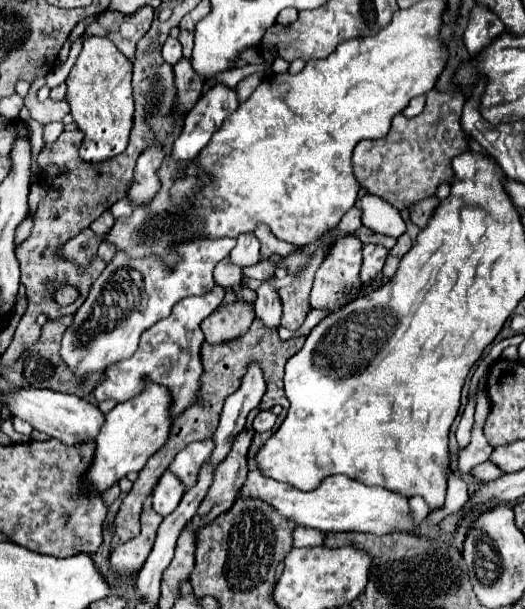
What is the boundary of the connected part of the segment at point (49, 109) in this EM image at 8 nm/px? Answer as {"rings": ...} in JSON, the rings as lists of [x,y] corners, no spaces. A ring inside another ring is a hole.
{"rings":[[[45,77],[35,80],[30,86],[26,99],[24,99],[25,107],[30,111],[30,117],[42,125],[46,125],[50,121],[62,121],[62,117],[70,111],[66,101],[52,101],[52,99],[38,101],[37,92],[45,85]]]}

